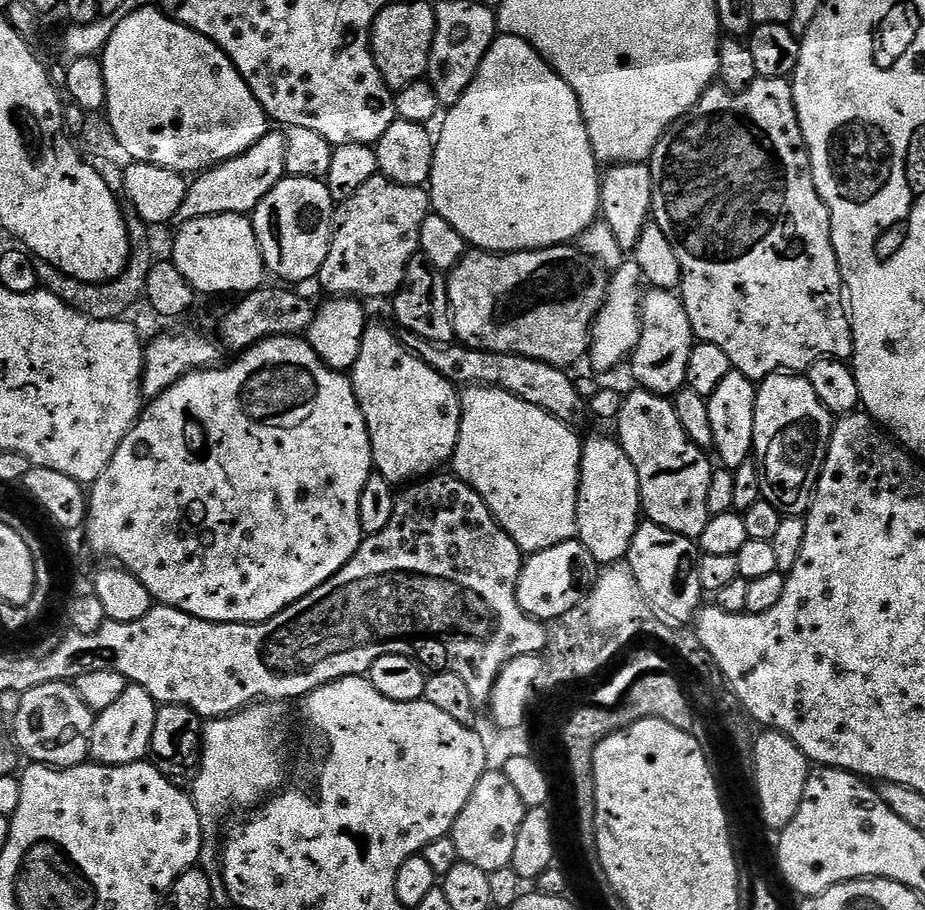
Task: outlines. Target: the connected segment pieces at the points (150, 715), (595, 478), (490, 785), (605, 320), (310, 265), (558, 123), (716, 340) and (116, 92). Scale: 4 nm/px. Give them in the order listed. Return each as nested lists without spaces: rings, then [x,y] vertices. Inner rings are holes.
[[[129,684],[106,710],[95,713],[92,722],[92,738],[88,745],[91,763],[106,766],[139,764],[149,759],[154,738],[154,718],[157,703],[142,686]]]
[[[615,439],[592,440],[583,445],[580,457],[580,489],[576,499],[576,536],[580,544],[592,555],[597,565],[614,564],[623,561],[630,550],[630,542],[642,523],[640,483],[634,470],[634,462]]]
[[[503,771],[485,772],[450,833],[459,859],[486,873],[509,867],[514,858],[514,842],[518,842],[518,826],[522,826],[525,811],[522,798],[518,798],[518,792],[510,786],[510,778],[506,778]]]
[[[624,260],[608,278],[604,304],[593,320],[589,339],[588,363],[601,373],[614,369],[635,351],[641,338],[640,306],[642,303],[641,268],[635,260]]]
[[[289,177],[280,180],[278,186],[251,213],[264,267],[280,279],[277,281],[300,286],[296,284],[303,280],[315,281],[319,277],[332,245],[332,207],[334,201],[327,183]]]
[[[497,35],[490,50],[484,55],[484,60],[480,64],[478,74],[473,78],[471,86],[466,90],[464,97],[460,99],[460,103],[456,105],[454,114],[445,116],[448,117],[444,120],[444,133],[441,134],[440,140],[438,136],[432,153],[430,204],[435,215],[446,218],[446,222],[450,222],[450,226],[454,226],[454,230],[458,230],[458,234],[462,234],[462,238],[467,240],[473,249],[507,254],[510,252],[532,252],[536,248],[564,246],[583,236],[585,230],[597,223],[602,176],[599,171],[596,173],[598,161],[590,146],[590,136],[586,130],[586,122],[582,118],[580,103],[574,90],[570,90],[568,83],[525,40],[519,40],[516,36]]]
[[[758,78],[747,90],[735,94],[723,86],[709,87],[696,107],[665,132],[651,154],[650,167],[652,169],[651,219],[662,230],[662,234],[670,238],[670,246],[674,246],[674,254],[678,254],[681,278],[678,292],[686,306],[686,314],[690,318],[690,326],[697,341],[718,346],[718,350],[722,350],[722,354],[730,358],[733,369],[753,382],[777,374],[803,373],[811,368],[816,360],[831,358],[847,361],[851,357],[852,325],[849,313],[846,311],[844,279],[840,277],[838,258],[832,245],[830,214],[814,186],[812,163],[798,122],[792,86],[787,79]]]
[[[149,6],[140,8],[137,12],[131,12],[123,17],[125,20],[113,27],[112,34],[104,45],[102,53],[102,63],[104,66],[104,77],[106,78],[106,94],[108,95],[108,106],[106,109],[106,121],[112,127],[118,142],[122,144],[123,149],[130,154],[130,158],[137,164],[152,164],[154,167],[165,168],[172,173],[201,174],[211,169],[219,167],[220,164],[226,163],[243,155],[244,152],[251,149],[257,144],[267,132],[270,131],[270,121],[268,113],[254,98],[250,86],[242,78],[242,74],[230,62],[230,58],[216,45],[213,40],[208,40],[202,34],[198,34],[194,29],[179,24],[178,21],[172,20],[164,15],[159,7]]]

